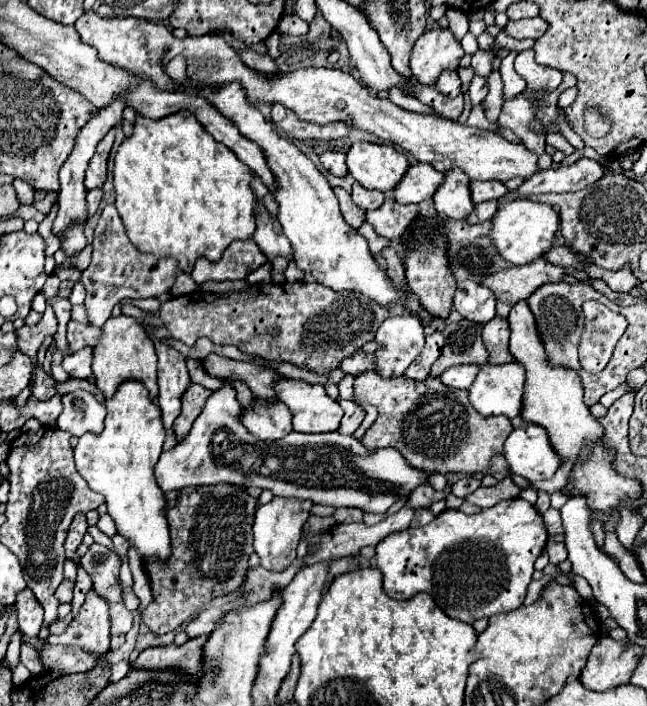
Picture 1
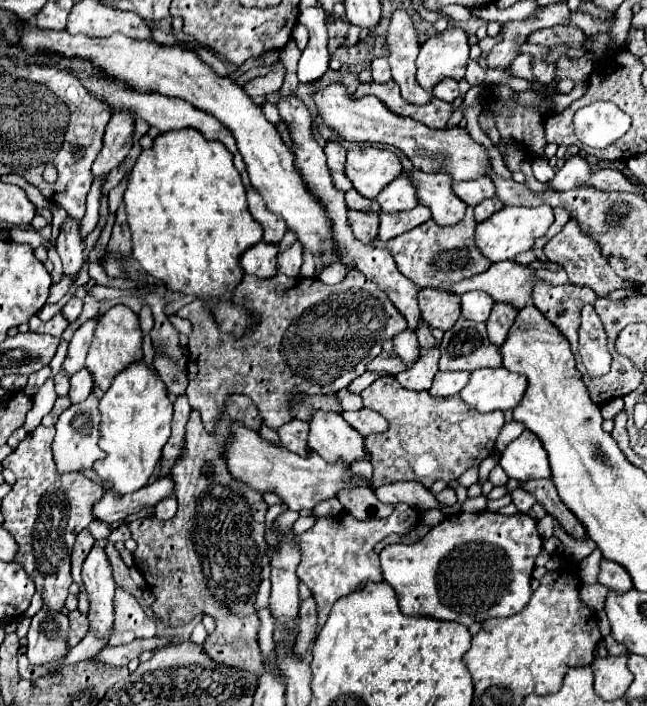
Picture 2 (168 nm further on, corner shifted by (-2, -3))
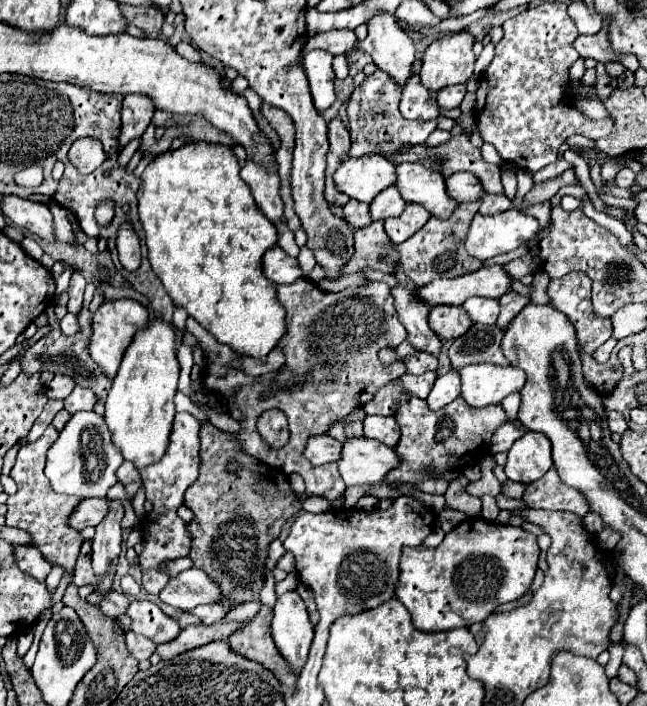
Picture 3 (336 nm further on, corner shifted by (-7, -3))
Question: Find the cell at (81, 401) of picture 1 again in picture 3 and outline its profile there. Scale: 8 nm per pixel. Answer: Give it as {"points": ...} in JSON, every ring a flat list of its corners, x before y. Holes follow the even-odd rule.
{"points":[[78,411,50,447,44,473,56,493,78,495,84,499,106,497,106,491,116,483,116,469,122,463,122,453,110,443,110,431,106,431,104,419,96,411]]}

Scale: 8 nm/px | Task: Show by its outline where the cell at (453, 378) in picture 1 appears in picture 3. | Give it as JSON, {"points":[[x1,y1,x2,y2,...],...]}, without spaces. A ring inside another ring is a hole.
{"points":[[450,369,446,375,438,377,434,383,434,389,426,397,430,409,438,411,444,405,452,403,456,397,460,397,460,387,462,387,462,383,460,383,460,375,456,369]]}

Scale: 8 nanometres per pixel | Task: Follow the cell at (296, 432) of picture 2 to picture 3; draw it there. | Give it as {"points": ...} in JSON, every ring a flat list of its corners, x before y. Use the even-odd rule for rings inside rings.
{"points":[[310,435,304,447,304,457,312,465,326,465,338,459,342,443,332,439,330,435]]}

